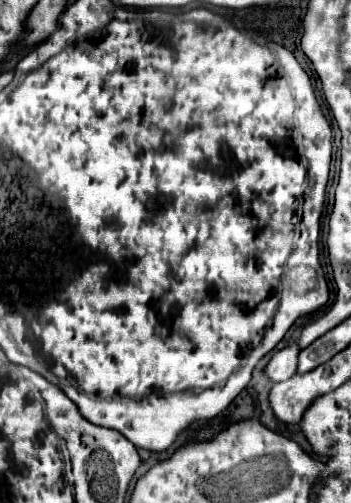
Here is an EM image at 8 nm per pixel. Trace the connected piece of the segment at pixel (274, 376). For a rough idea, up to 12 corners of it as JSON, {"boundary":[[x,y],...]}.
{"boundary":[[296,344],[278,350],[266,366],[276,384],[296,372]]}

